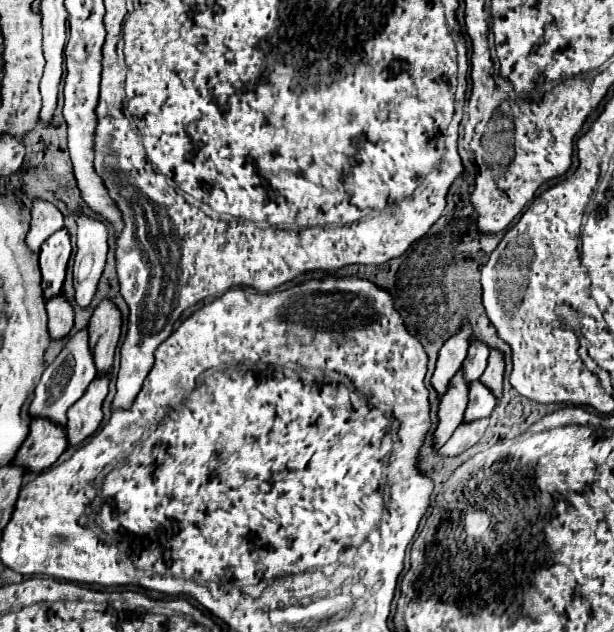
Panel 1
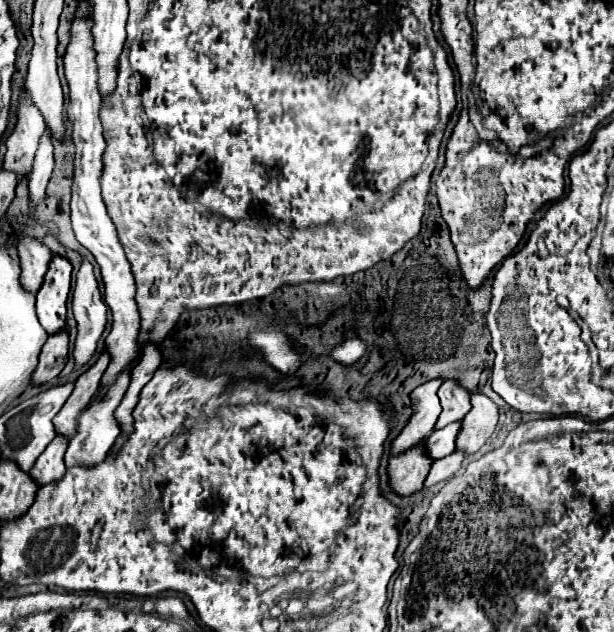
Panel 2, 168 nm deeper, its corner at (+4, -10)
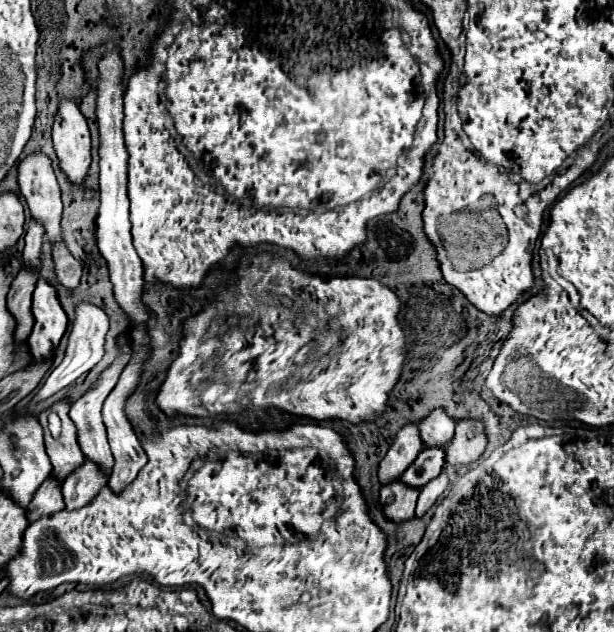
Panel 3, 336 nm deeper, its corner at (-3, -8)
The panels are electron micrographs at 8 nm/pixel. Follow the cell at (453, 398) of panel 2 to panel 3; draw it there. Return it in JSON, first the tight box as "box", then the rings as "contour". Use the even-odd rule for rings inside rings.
{"box":[421,408,455,448],"contour":[[[435,408],[423,422],[421,422],[421,440],[425,448],[433,446],[447,446],[455,432],[455,420],[443,412],[443,408]]]}

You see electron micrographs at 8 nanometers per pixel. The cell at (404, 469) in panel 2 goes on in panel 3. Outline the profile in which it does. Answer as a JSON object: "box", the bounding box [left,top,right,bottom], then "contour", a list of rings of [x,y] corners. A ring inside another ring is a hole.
{"box":[379,480,419,522],"contour":[[[401,480],[383,484],[379,492],[379,502],[383,506],[385,516],[395,522],[413,518],[417,498],[419,498],[419,488],[411,488]]]}

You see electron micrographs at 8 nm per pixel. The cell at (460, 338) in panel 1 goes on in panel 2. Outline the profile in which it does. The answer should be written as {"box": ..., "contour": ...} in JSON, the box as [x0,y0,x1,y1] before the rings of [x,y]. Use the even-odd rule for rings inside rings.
{"box":[390,380,442,456],"contour":[[[430,380],[416,388],[410,394],[412,410],[414,414],[402,428],[402,432],[390,442],[390,456],[398,456],[410,448],[414,448],[420,440],[428,436],[428,432],[434,430],[436,416],[440,416],[440,400],[436,396],[436,390],[440,388],[442,380]]]}

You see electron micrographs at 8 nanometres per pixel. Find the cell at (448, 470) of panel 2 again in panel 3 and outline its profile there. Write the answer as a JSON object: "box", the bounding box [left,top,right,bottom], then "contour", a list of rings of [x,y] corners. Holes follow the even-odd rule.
{"box":[415,472,449,516],"contour":[[[441,472],[437,478],[433,478],[431,482],[427,482],[427,486],[421,488],[415,516],[423,516],[423,514],[433,506],[433,502],[435,502],[435,500],[445,492],[447,484],[449,484],[449,478],[447,478],[445,472]]]}

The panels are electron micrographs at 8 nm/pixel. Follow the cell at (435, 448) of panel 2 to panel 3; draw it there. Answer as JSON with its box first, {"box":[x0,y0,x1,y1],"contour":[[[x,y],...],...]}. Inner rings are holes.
{"box":[401,448,445,488],"contour":[[[431,448],[431,450],[423,450],[415,462],[403,472],[401,480],[413,488],[421,488],[425,486],[429,480],[437,478],[441,474],[441,470],[445,468],[445,448]]]}

